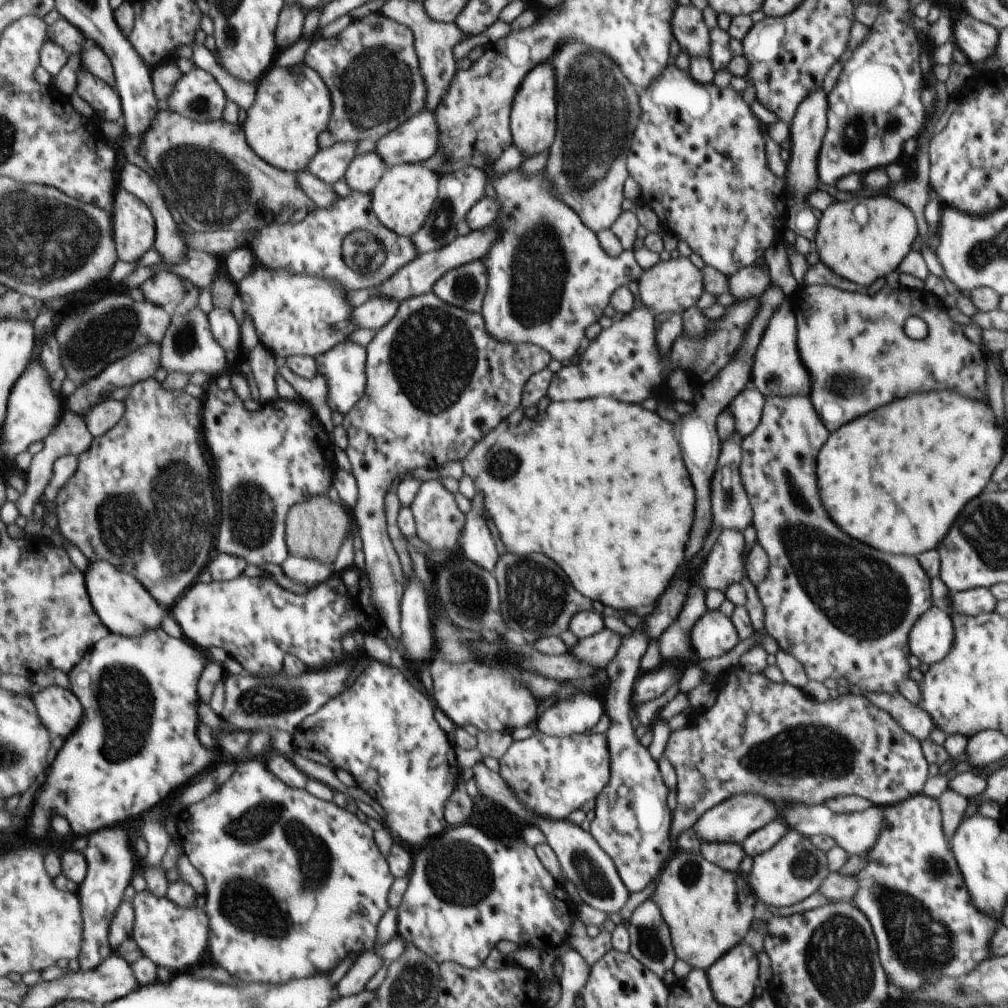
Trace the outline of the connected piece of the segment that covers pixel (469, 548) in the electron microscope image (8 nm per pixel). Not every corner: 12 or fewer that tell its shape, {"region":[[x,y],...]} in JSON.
{"region":[[477,490],[466,513],[460,552],[493,572],[498,554]]}

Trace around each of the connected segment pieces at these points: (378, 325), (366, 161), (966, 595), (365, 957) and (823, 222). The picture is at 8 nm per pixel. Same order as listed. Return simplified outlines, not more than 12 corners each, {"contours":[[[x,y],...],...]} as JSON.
{"contours":[[[374,295],[354,310],[358,329],[380,330],[398,300]],[[375,152],[360,154],[345,180],[371,195],[388,167]],[[989,588],[950,592],[950,614],[994,613]],[[374,950],[356,957],[338,983],[342,997],[356,996],[387,962]],[[894,198],[821,212],[813,240],[832,272],[868,286],[898,268],[918,222]]]}

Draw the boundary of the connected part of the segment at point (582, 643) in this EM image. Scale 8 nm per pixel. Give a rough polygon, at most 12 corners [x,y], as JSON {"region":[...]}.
{"region":[[606,627],[568,648],[596,670],[617,656],[623,631]]}

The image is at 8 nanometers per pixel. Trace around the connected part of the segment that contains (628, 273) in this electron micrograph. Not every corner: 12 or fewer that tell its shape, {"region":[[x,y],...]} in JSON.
{"region":[[545,172],[491,180],[500,234],[482,259],[494,340],[565,364],[620,286]]}

